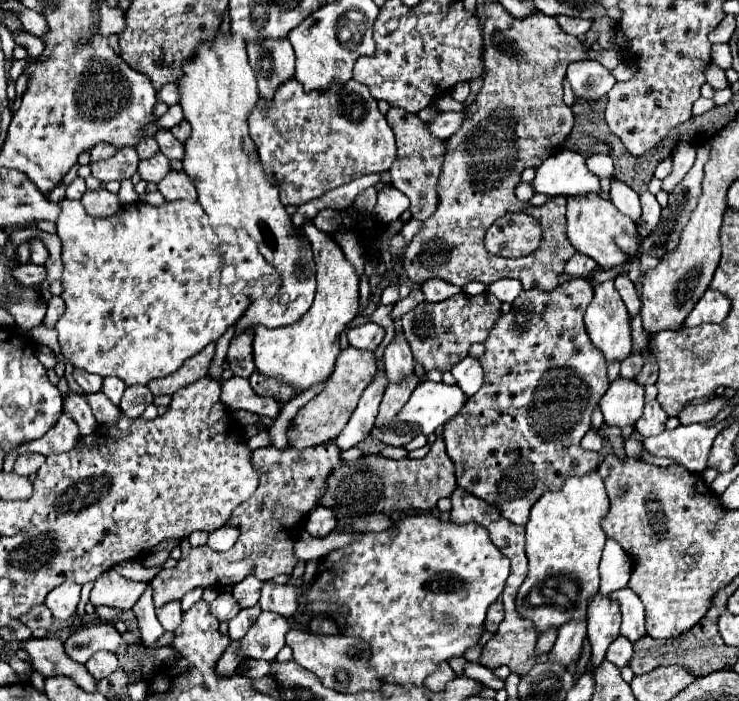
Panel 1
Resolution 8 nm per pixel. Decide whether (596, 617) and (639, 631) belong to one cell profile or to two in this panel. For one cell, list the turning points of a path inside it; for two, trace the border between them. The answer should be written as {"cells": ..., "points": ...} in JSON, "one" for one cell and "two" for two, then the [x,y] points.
{"cells":"two","points":[[610,594],[611,599],[618,601],[621,608],[621,636]]}

